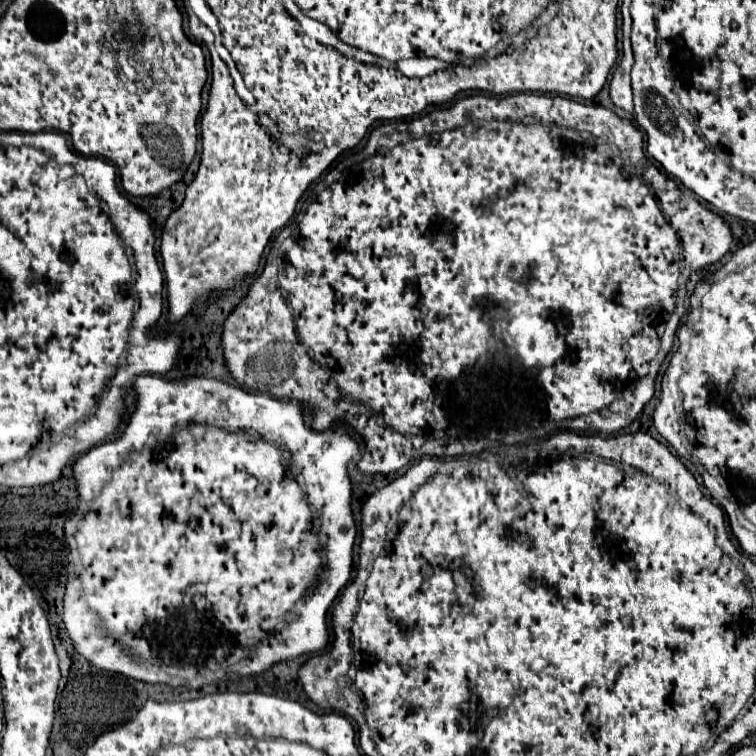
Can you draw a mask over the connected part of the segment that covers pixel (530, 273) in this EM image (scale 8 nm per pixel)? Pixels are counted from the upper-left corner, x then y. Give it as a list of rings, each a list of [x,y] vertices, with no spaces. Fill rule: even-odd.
[[[474,93],[460,100],[458,104],[454,104],[452,108],[444,110],[442,116],[426,116],[426,126],[422,124],[422,120],[414,120],[414,122],[400,122],[400,120],[396,120],[396,122],[388,122],[388,124],[382,124],[382,126],[378,126],[376,130],[372,130],[372,134],[370,134],[370,138],[368,138],[368,142],[366,142],[366,146],[364,146],[362,152],[344,158],[342,162],[338,162],[338,166],[336,166],[334,170],[330,170],[330,178],[332,178],[334,182],[328,184],[328,188],[324,188],[324,190],[318,194],[318,198],[308,206],[308,210],[306,210],[306,214],[304,214],[304,220],[298,224],[298,230],[296,230],[288,240],[284,240],[282,246],[278,248],[278,258],[280,258],[280,262],[282,262],[282,264],[280,264],[280,284],[278,284],[278,270],[272,270],[272,262],[266,262],[262,274],[260,274],[260,276],[254,280],[254,284],[250,286],[246,300],[242,300],[242,304],[238,304],[238,308],[236,308],[236,310],[228,316],[228,320],[224,322],[224,332],[222,332],[224,358],[226,358],[226,364],[228,364],[230,372],[232,372],[232,376],[236,378],[236,382],[242,384],[242,386],[248,386],[248,388],[252,388],[252,390],[258,390],[258,392],[270,392],[270,394],[274,394],[276,398],[300,400],[300,402],[312,404],[312,406],[314,406],[314,422],[312,422],[312,426],[314,426],[316,430],[326,430],[326,428],[330,428],[330,426],[338,420],[338,416],[336,416],[338,412],[336,412],[336,410],[340,410],[340,414],[350,422],[350,426],[352,426],[352,428],[364,438],[364,442],[366,442],[366,452],[364,452],[364,456],[362,456],[362,462],[358,462],[358,468],[360,468],[364,474],[378,474],[378,472],[380,472],[380,474],[390,474],[390,472],[398,472],[398,470],[404,468],[410,460],[416,460],[416,458],[424,458],[424,456],[446,458],[446,456],[460,456],[460,454],[478,454],[478,452],[482,452],[482,450],[486,450],[486,448],[492,448],[492,446],[516,444],[516,442],[522,442],[522,440],[528,440],[528,438],[538,438],[538,434],[540,434],[540,436],[546,436],[546,434],[552,434],[552,432],[558,432],[558,430],[588,432],[588,434],[590,434],[590,432],[596,432],[596,434],[612,434],[612,432],[618,432],[618,430],[626,428],[628,424],[632,424],[632,420],[642,412],[642,408],[646,406],[646,402],[654,396],[654,388],[650,388],[648,383],[638,384],[638,382],[648,374],[648,362],[658,354],[658,346],[660,346],[660,344],[658,344],[658,342],[660,342],[660,340],[658,340],[658,338],[660,338],[660,330],[658,330],[658,326],[660,326],[660,312],[662,312],[662,318],[668,318],[670,314],[671,316],[666,322],[667,327],[662,338],[662,348],[657,358],[650,363],[651,368],[648,378],[651,380],[656,378],[657,375],[652,374],[658,373],[662,362],[669,352],[664,350],[670,350],[672,346],[673,339],[669,338],[675,337],[680,326],[680,319],[688,311],[688,305],[686,303],[686,276],[690,276],[690,272],[694,272],[694,270],[700,270],[700,268],[704,268],[704,266],[708,266],[708,264],[718,262],[718,260],[730,250],[733,236],[730,234],[729,226],[724,224],[724,220],[719,214],[714,214],[712,210],[708,210],[706,206],[702,206],[696,198],[692,198],[692,196],[688,196],[688,194],[682,194],[682,192],[678,190],[678,186],[676,186],[670,178],[666,178],[656,166],[652,166],[652,164],[648,162],[648,158],[646,158],[644,152],[642,152],[642,132],[636,130],[628,120],[618,118],[614,112],[610,112],[608,108],[602,108],[602,106],[586,105],[582,102],[574,102],[574,100],[570,98],[560,98],[560,96],[558,96],[558,98],[550,98],[550,100],[549,98],[550,97],[545,94],[540,94],[539,96],[535,93],[519,93],[515,96],[508,96],[508,98],[491,97],[486,96],[484,93]],[[428,122],[430,122],[430,130],[436,130],[436,132],[442,132],[442,130],[444,130],[444,134],[430,134],[430,132],[428,132]],[[630,164],[632,164],[632,166],[638,170],[638,174],[648,182],[648,186],[652,188],[652,192],[654,192],[654,196],[656,196],[656,200],[658,200],[658,204],[660,204],[660,208],[662,208],[664,214],[660,214],[660,208],[658,208],[656,200],[650,196],[648,186],[644,184],[644,180],[636,174],[636,170],[634,170]],[[678,238],[680,238],[682,248],[684,248],[682,278],[678,278],[678,274],[680,274],[680,248],[678,248]],[[300,336],[306,340],[306,348],[310,350],[310,354],[312,354],[314,360],[310,358],[308,350],[306,350],[304,344],[300,342]],[[334,378],[336,378],[336,382],[340,382],[340,394],[344,394],[342,390],[348,390],[348,394],[352,394],[352,398],[360,398],[360,402],[364,402],[364,406],[372,406],[372,408],[368,408],[366,412],[360,410],[360,414],[350,414],[350,408],[348,408],[348,406],[352,406],[354,400],[344,394],[344,402],[336,402],[336,390],[332,390],[332,386],[336,386],[336,384],[334,384]]]

